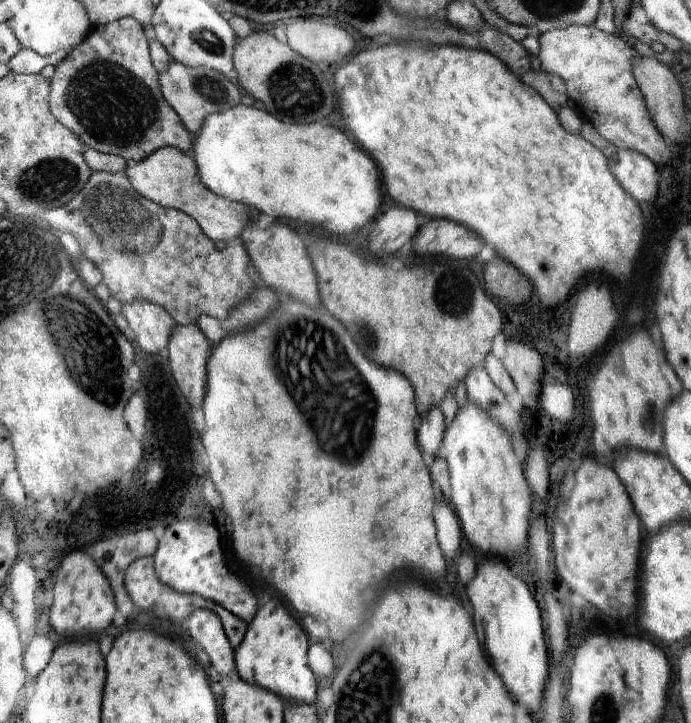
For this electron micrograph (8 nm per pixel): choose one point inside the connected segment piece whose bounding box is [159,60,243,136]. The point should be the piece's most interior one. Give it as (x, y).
(192, 92)

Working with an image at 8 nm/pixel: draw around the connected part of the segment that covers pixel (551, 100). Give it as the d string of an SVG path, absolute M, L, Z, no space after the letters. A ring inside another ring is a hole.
M532 68L520 76L524 84L534 87L537 93L550 104L550 106L558 111L561 107L567 106L569 96L565 82L558 76L547 73L544 70L535 72Z

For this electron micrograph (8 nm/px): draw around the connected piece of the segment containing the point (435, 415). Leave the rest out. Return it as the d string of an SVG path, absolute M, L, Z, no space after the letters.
M440 406L428 409L426 415L422 415L420 430L417 432L417 442L421 451L426 454L426 458L438 456L439 448L445 433L446 424Z

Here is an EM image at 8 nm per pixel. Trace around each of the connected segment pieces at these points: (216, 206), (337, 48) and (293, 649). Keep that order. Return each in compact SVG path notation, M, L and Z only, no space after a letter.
M162 147L138 162L128 162L124 174L134 190L163 207L172 207L189 214L213 241L234 240L242 236L250 223L257 222L260 212L244 203L231 201L214 194L199 179L196 163L191 154L174 147Z
M316 18L294 20L285 29L287 43L312 62L340 64L340 60L344 60L356 48L356 40L348 30L320 22Z
M280 600L266 602L258 612L258 620L249 622L240 646L235 650L236 670L242 680L276 693L285 703L316 702L316 676L308 666L308 636L304 628L290 616Z

